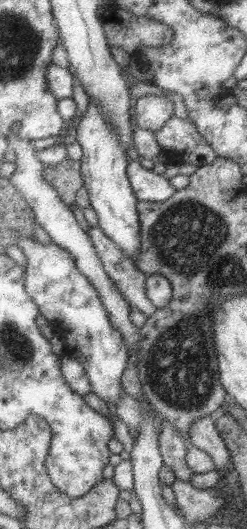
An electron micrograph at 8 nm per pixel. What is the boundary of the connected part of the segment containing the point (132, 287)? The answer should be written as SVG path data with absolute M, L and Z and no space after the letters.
M96 225L89 227L87 234L104 271L116 284L118 291L124 296L127 303L136 307L140 313L144 313L146 318L150 317L156 308L145 294L147 275L138 271L136 266L124 257L124 253L119 247L109 241Z

